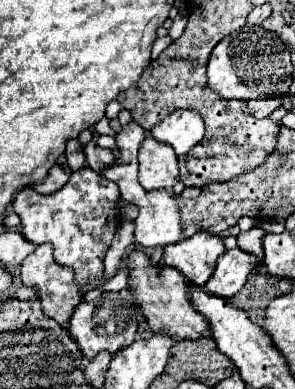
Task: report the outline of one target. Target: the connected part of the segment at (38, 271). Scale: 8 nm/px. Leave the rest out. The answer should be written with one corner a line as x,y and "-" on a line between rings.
48,243
38,245
36,253
30,253
24,259
20,271
22,271
22,283
26,287
36,287
44,315
50,317
50,319
54,319
60,325
66,325
68,319
70,319
70,315
72,315
72,311
76,309
76,305
80,305
84,301
84,291
76,283
74,271
68,269
68,267
60,267
54,261
54,257
52,257
52,245
48,245

